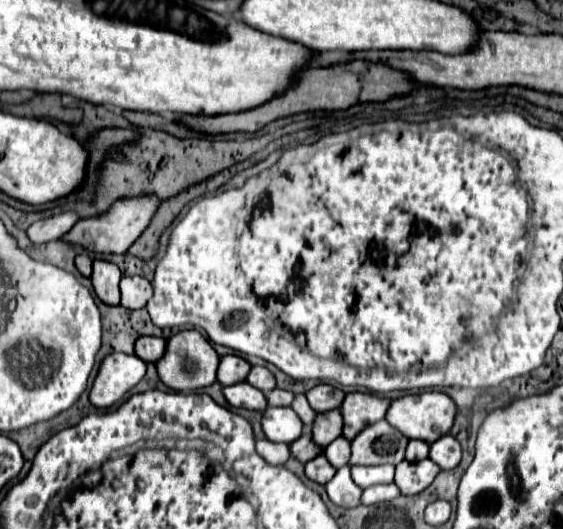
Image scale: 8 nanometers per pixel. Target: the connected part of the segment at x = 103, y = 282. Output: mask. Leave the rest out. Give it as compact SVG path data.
M95 260L93 262L93 290L101 302L107 306L117 306L119 304L119 280L121 280L121 270L105 260Z

